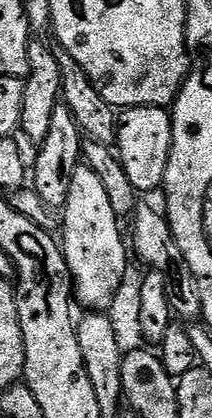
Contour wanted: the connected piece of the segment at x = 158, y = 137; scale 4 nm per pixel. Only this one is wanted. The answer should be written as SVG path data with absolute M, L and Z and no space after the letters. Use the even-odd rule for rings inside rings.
M154 106L123 109L118 116L114 148L119 155L120 165L126 170L126 178L130 178L137 193L163 189L172 149L171 111Z

